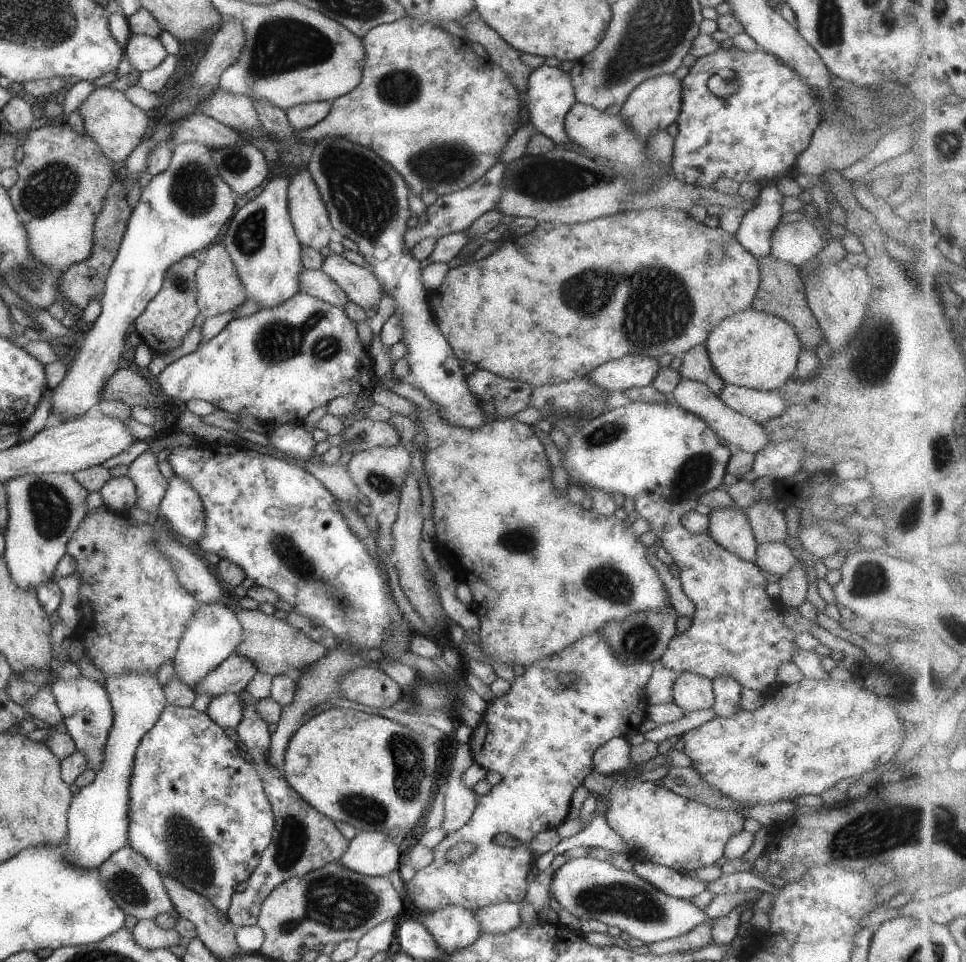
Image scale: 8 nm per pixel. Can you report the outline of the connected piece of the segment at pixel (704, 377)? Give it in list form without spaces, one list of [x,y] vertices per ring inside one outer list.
[[[704,343],[689,348],[689,350],[679,357],[681,364],[676,372],[679,374],[680,379],[705,384],[711,394],[718,396],[721,388],[724,388],[725,385],[721,381],[721,378],[713,372],[713,368],[709,364]]]

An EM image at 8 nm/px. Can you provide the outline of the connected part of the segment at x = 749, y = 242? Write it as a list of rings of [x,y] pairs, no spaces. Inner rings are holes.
[[[777,196],[773,204],[757,201],[751,210],[745,211],[739,229],[734,234],[736,242],[756,258],[769,255],[771,232],[777,226],[779,216],[783,214],[782,199],[783,196]]]

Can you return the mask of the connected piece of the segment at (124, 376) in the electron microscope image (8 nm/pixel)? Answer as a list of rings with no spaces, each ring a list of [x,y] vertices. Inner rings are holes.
[[[125,365],[115,370],[115,373],[105,382],[101,401],[120,401],[130,408],[132,406],[155,408],[156,396],[151,393],[150,385],[139,373],[137,368]]]

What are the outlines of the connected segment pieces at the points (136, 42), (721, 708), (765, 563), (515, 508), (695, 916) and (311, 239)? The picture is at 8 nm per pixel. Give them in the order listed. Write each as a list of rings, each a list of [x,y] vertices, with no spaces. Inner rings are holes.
[[[130,34],[124,47],[125,59],[139,73],[159,66],[167,55],[158,38],[148,35]]]
[[[713,676],[711,678],[714,704],[711,710],[716,717],[729,718],[739,712],[739,692],[742,687],[731,676]]]
[[[761,542],[761,544],[756,544],[755,564],[761,570],[781,576],[794,567],[794,563],[794,554],[784,543]]]
[[[373,386],[373,389],[367,393],[373,403],[382,406],[391,413],[403,414],[409,419],[419,418],[419,422],[427,434],[423,470],[425,470],[425,480],[427,480],[427,485],[433,495],[431,522],[435,529],[435,547],[443,555],[445,562],[453,569],[456,576],[467,582],[469,588],[472,589],[472,601],[467,607],[476,614],[477,620],[480,622],[480,629],[477,630],[477,633],[480,641],[479,648],[483,654],[487,654],[489,658],[493,657],[493,660],[509,667],[512,667],[513,664],[520,664],[523,668],[533,662],[539,662],[543,658],[549,658],[557,650],[563,650],[565,646],[579,640],[581,636],[600,630],[603,624],[608,624],[611,620],[623,620],[625,616],[635,614],[635,612],[663,610],[665,604],[670,602],[655,568],[649,566],[649,562],[645,558],[648,548],[637,540],[638,536],[634,534],[631,527],[625,526],[623,521],[616,520],[613,515],[601,516],[591,509],[583,510],[580,504],[571,504],[566,495],[563,496],[555,490],[555,486],[551,482],[550,466],[545,456],[545,450],[529,425],[506,417],[505,419],[489,419],[483,426],[467,430],[467,428],[449,426],[449,424],[445,424],[445,420],[437,418],[435,414],[426,410],[417,412],[409,400],[405,400],[387,389],[379,388],[379,386]]]
[[[587,857],[571,858],[553,871],[548,892],[575,918],[598,920],[617,927],[644,945],[683,935],[708,918],[689,899],[669,896],[633,872],[624,872],[607,861]]]
[[[307,169],[296,172],[287,186],[288,216],[301,246],[320,251],[329,244],[331,224]]]

